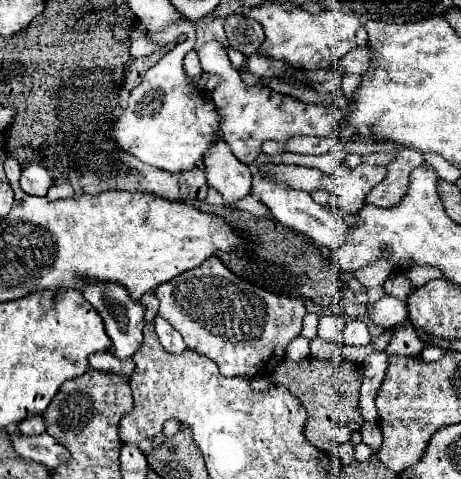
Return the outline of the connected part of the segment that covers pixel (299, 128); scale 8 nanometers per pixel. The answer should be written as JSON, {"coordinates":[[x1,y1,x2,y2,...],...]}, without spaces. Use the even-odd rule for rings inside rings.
{"coordinates":[[215,40,205,42,197,50,197,54,199,54,199,62,201,62,203,72,217,74,221,78,221,82,213,88,211,98,221,108,223,140,231,146,233,154,250,167,251,172,254,173,253,162,261,153,261,145,267,140,285,140,285,138,309,134,309,124,313,124,313,126,333,126,335,134,339,134,339,126,341,126,341,120,343,120,339,108,335,108,335,106,313,106,313,108,309,108,303,102,295,100,293,96,279,94,279,92,275,92,267,86,261,86,261,88,245,86,239,72,231,66,223,44,219,44]]}

